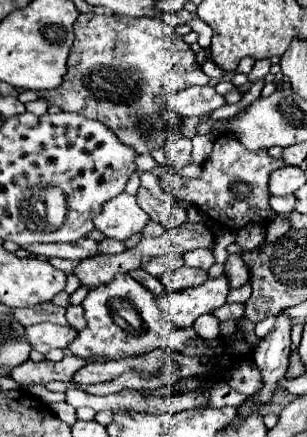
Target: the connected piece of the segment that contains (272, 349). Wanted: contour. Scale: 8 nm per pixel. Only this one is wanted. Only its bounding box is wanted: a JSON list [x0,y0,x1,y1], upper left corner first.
[253,312,291,404]

